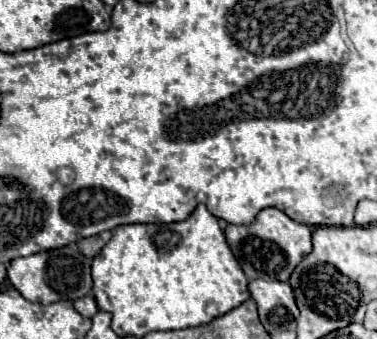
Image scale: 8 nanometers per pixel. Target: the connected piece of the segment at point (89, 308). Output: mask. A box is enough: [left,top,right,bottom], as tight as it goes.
[75,296,99,318]

